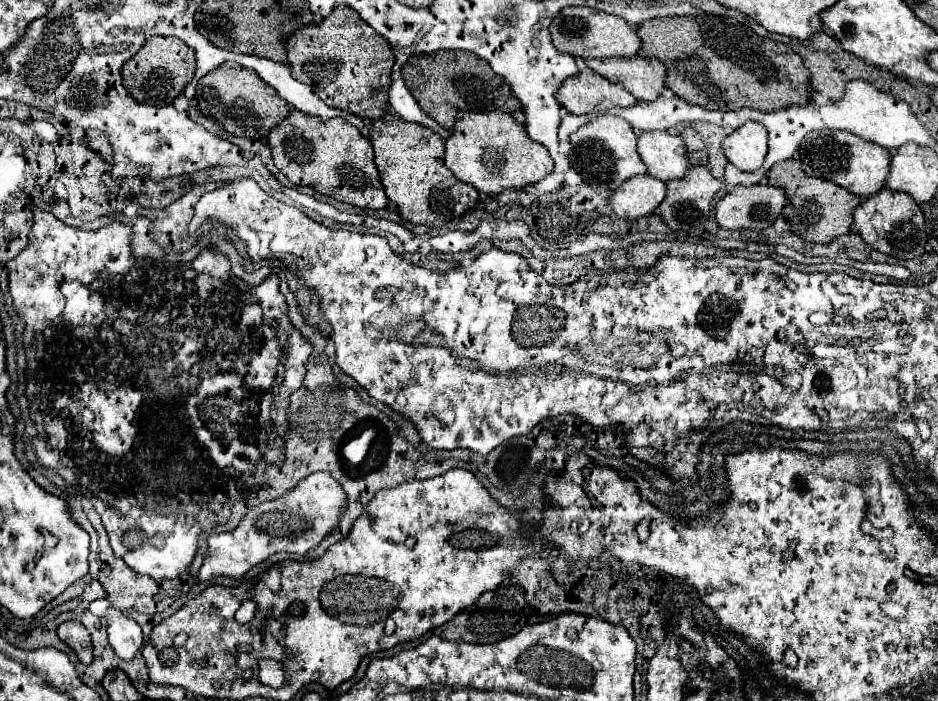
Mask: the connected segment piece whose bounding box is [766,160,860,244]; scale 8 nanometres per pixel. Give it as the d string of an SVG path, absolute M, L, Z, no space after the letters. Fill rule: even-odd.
M786 160L786 162L774 164L766 176L772 186L784 188L786 208L782 210L782 216L790 224L792 232L796 236L800 236L802 240L826 244L826 242L834 240L836 236L846 234L850 230L852 212L860 204L858 196L846 192L842 186L838 186L830 180L822 180L822 178L814 178L814 176L804 174L796 160Z

